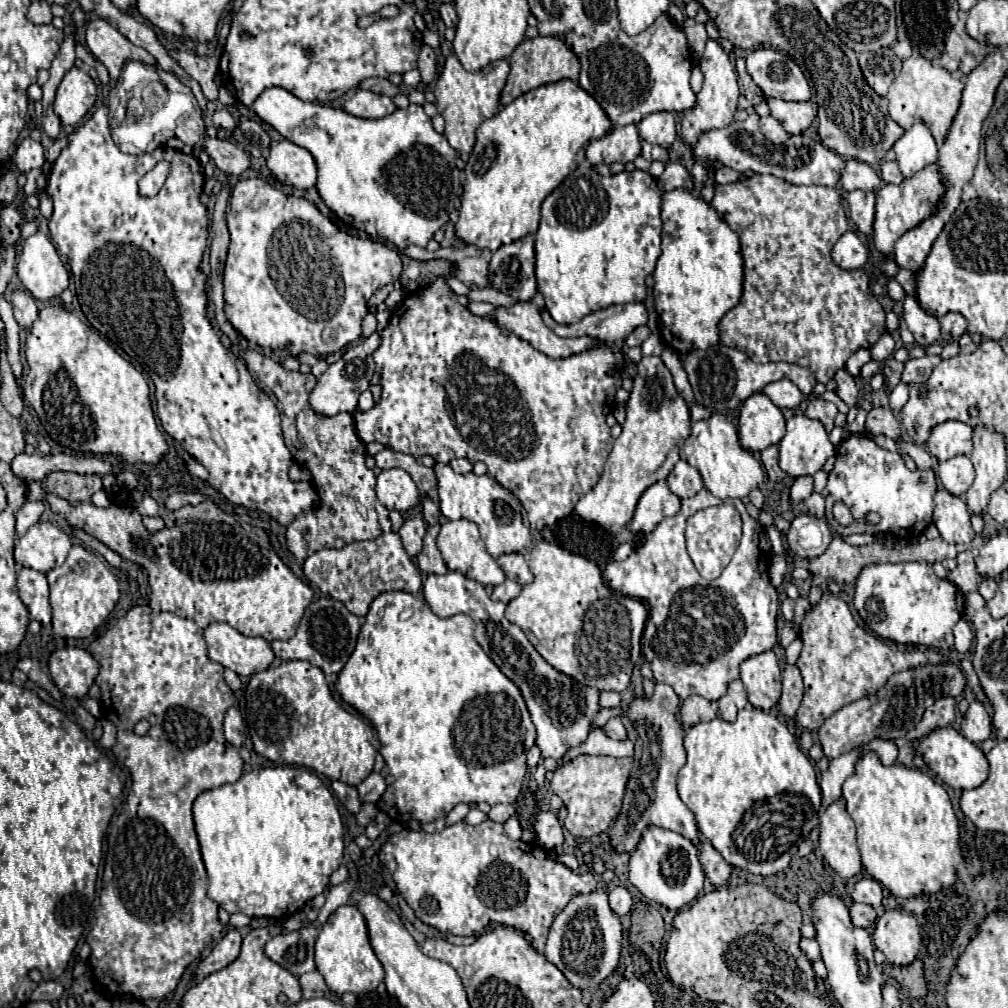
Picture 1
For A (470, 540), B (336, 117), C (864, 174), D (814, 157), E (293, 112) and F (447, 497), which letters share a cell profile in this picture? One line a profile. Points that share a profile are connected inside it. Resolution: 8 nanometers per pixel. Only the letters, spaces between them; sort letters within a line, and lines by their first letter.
A
B E
C
D
F

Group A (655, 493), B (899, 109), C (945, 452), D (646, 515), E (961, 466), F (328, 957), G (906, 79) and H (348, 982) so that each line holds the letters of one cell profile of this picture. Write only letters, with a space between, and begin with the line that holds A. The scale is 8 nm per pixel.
A D
B G
C
E
F H

